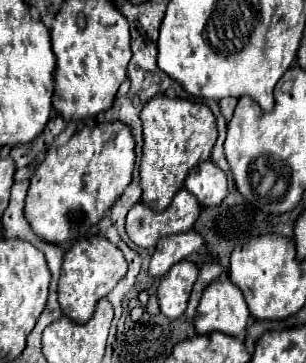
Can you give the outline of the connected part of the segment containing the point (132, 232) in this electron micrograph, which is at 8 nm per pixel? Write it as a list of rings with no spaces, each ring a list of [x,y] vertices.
[[[181,189],[173,197],[171,205],[161,213],[151,211],[143,203],[133,205],[127,215],[125,231],[137,247],[149,249],[149,247],[155,247],[155,243],[161,237],[189,231],[193,227],[193,223],[197,221],[199,211],[201,211],[201,207],[199,207],[197,199],[193,199],[193,195],[189,191]]]

